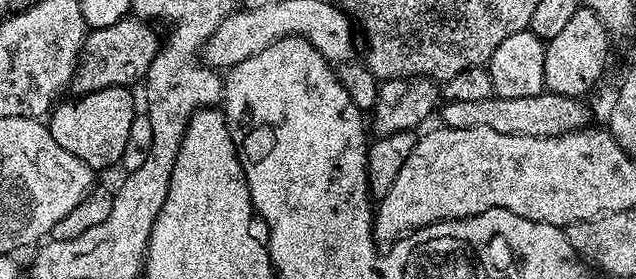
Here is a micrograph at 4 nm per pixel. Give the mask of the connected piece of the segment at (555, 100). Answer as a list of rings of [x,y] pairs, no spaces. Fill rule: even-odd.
[[[543,93],[536,97],[504,97],[499,99],[497,97],[489,99],[488,101],[452,101],[451,103],[443,102],[440,107],[440,115],[442,111],[441,122],[447,127],[455,127],[456,129],[472,129],[473,127],[483,127],[484,129],[496,129],[498,133],[508,133],[509,135],[515,135],[516,137],[560,137],[561,135],[567,135],[573,131],[584,131],[591,126],[590,123],[590,111],[585,107],[581,98],[573,99],[567,95],[552,95],[549,93]]]

